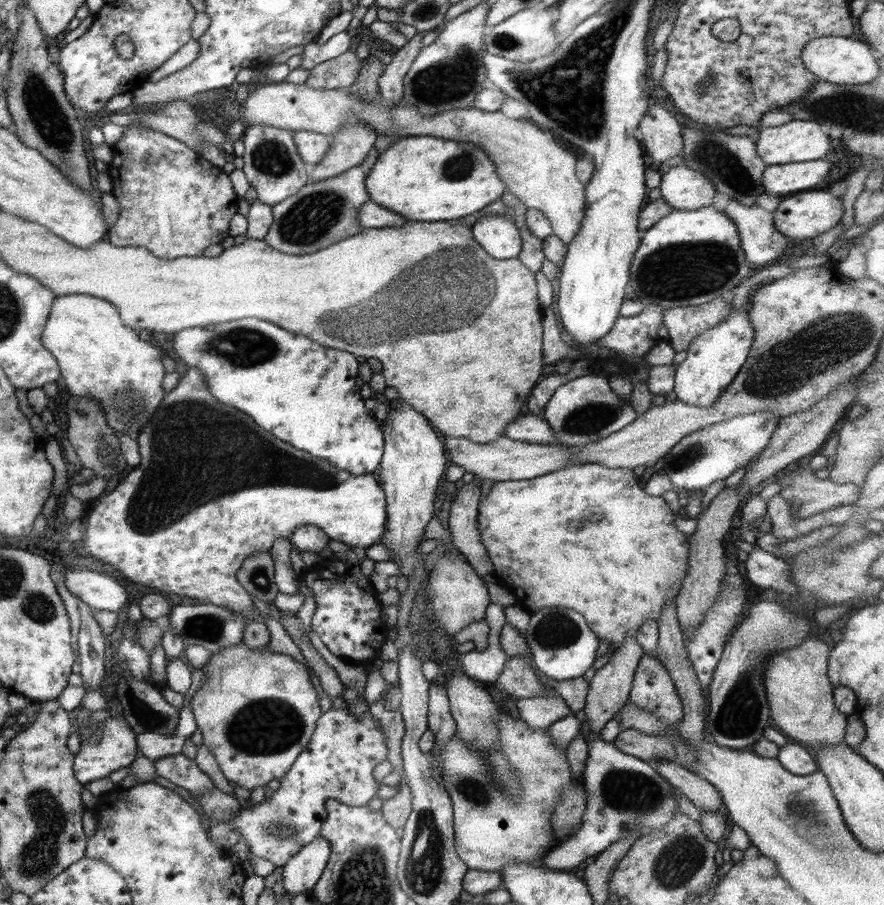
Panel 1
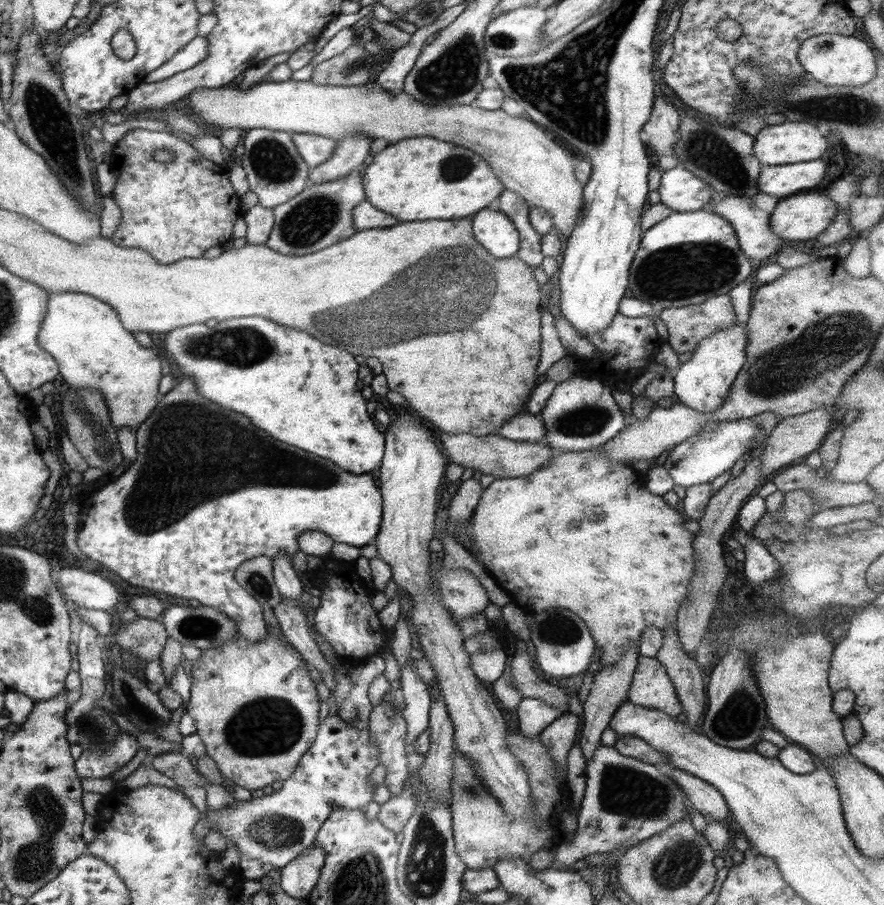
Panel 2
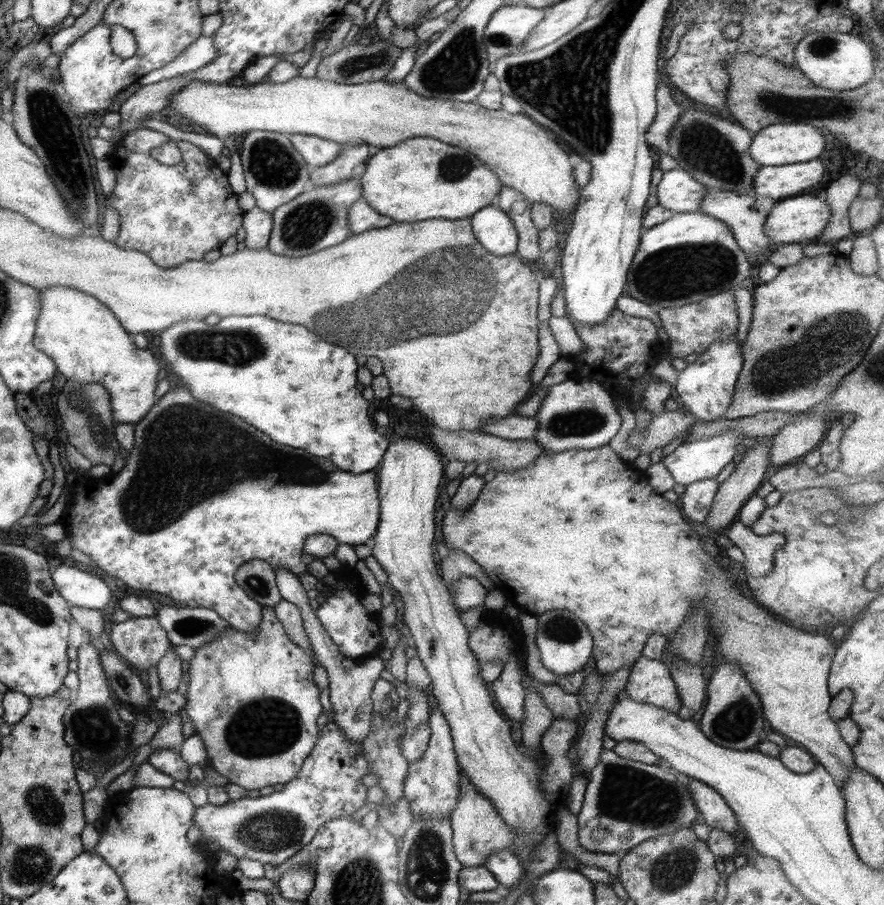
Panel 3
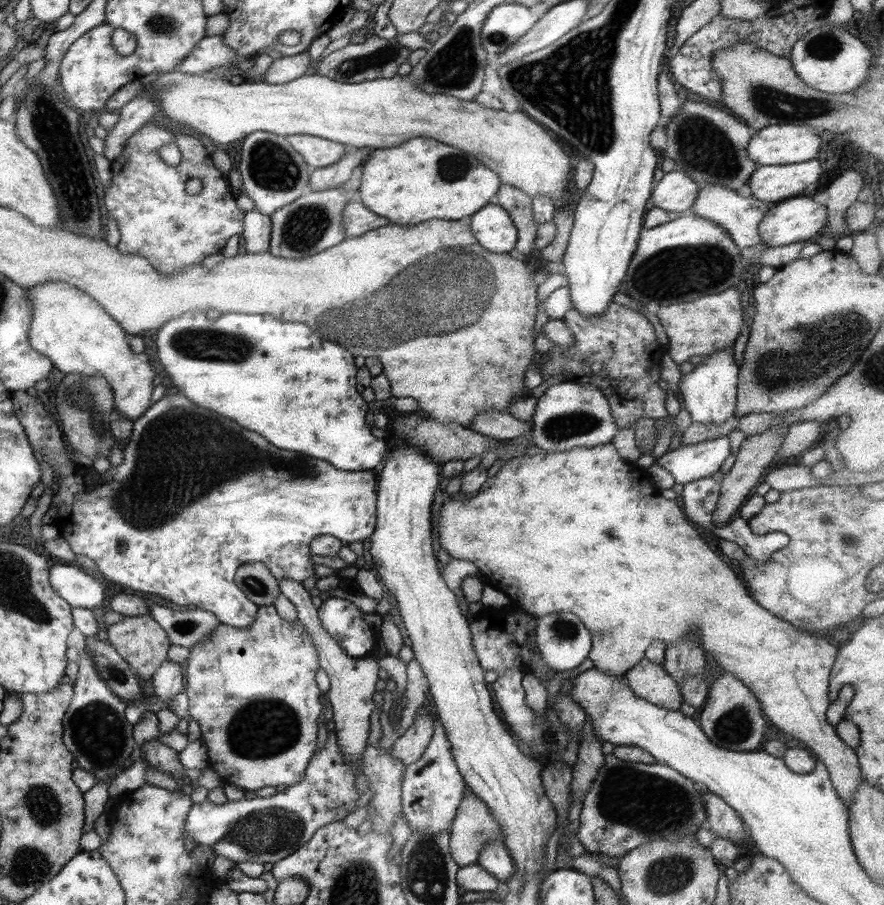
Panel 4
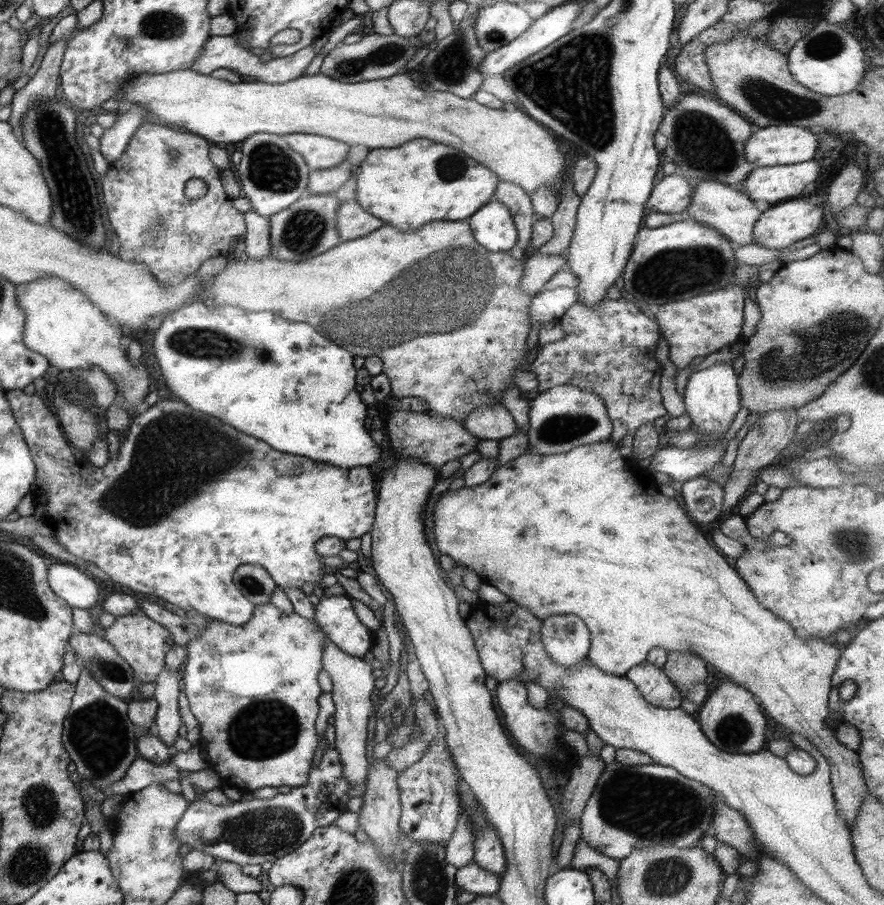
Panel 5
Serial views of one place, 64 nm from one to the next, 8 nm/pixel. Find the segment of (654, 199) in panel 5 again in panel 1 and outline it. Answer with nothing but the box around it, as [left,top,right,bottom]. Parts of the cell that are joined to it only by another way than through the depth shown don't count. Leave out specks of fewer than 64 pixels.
[660,164,715,210]

